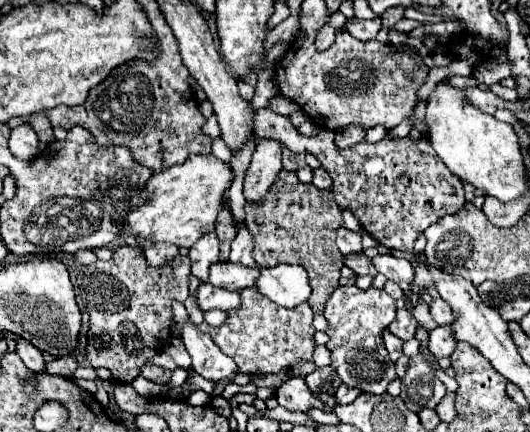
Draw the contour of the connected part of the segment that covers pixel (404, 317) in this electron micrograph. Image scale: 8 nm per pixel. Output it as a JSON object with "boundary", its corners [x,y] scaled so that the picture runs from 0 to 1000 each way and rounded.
{"boundary":[[[758,713],[758,718],[751,718],[751,727],[747,727],[743,745],[732,755],[732,764],[736,764],[743,778],[751,778],[755,787],[766,792],[766,787],[781,782],[785,755],[789,755],[785,736],[781,736],[766,713]]]}

